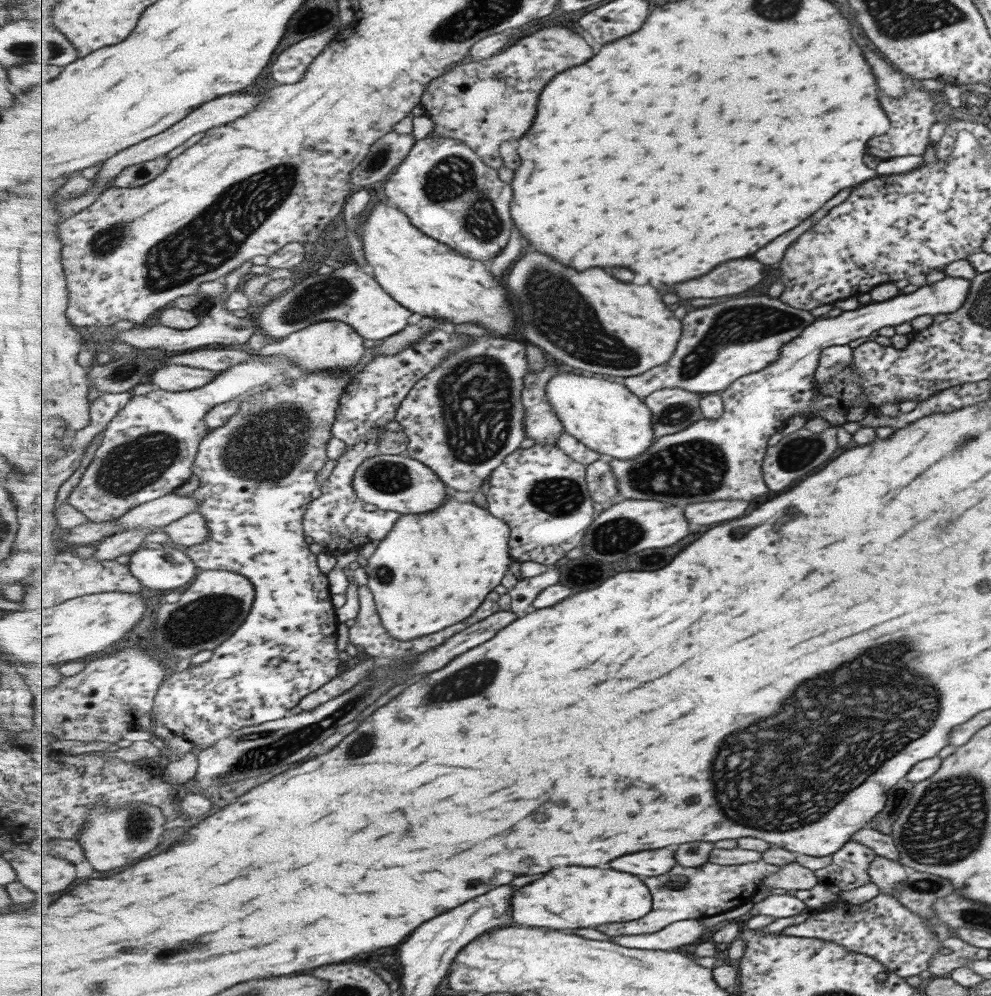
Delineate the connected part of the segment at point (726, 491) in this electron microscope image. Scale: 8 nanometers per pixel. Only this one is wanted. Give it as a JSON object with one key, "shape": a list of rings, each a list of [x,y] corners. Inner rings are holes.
{"shape":[[[945,276],[939,281],[919,287],[916,291],[911,293],[905,294],[901,292],[899,295],[889,298],[889,300],[883,300],[883,302],[871,301],[868,304],[861,304],[859,308],[855,308],[855,310],[843,311],[836,317],[815,317],[814,321],[811,322],[812,324],[809,324],[809,327],[806,327],[800,333],[799,337],[789,342],[789,344],[783,346],[781,358],[779,358],[777,362],[773,362],[771,366],[767,366],[767,368],[765,370],[761,370],[761,372],[753,373],[747,375],[746,377],[741,377],[738,381],[735,381],[733,385],[727,388],[727,390],[721,392],[725,407],[725,412],[721,418],[703,418],[703,420],[695,422],[693,426],[682,429],[681,432],[677,432],[677,434],[667,434],[663,437],[659,437],[658,440],[655,440],[655,444],[651,446],[649,450],[647,450],[647,453],[642,454],[640,458],[638,457],[633,460],[613,458],[613,460],[611,460],[609,463],[612,465],[615,477],[618,478],[617,487],[619,487],[619,494],[625,496],[625,498],[637,498],[639,500],[661,500],[661,502],[669,502],[669,504],[677,504],[677,506],[689,506],[689,504],[695,504],[695,502],[709,502],[709,500],[729,501],[729,498],[735,498],[735,500],[753,500],[753,498],[757,498],[757,496],[763,496],[763,494],[767,494],[770,488],[767,486],[767,482],[765,482],[763,463],[765,462],[765,453],[768,452],[769,441],[775,433],[784,428],[784,425],[790,420],[791,417],[799,412],[807,413],[807,410],[809,410],[809,406],[811,406],[811,398],[813,398],[812,389],[815,386],[815,383],[813,382],[814,373],[817,372],[823,348],[835,345],[846,345],[848,342],[851,342],[851,340],[870,336],[870,333],[873,331],[879,331],[884,327],[895,327],[903,324],[903,322],[909,322],[910,320],[913,320],[913,318],[917,318],[917,316],[923,316],[923,314],[925,314],[925,316],[932,317],[935,316],[935,314],[951,314],[951,312],[955,312],[955,310],[957,310],[959,306],[962,306],[963,302],[965,302],[967,293],[970,292],[970,286],[971,282],[965,280],[964,278]]]}

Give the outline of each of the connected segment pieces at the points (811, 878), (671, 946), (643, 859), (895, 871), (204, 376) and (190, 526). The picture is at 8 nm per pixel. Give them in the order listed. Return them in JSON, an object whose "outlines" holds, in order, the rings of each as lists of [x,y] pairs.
{"outlines":[[[[798,862],[785,864],[777,873],[773,873],[764,881],[771,888],[784,888],[786,890],[809,890],[817,884],[814,871],[801,866]]],[[[691,919],[670,924],[667,928],[653,934],[617,936],[617,938],[613,938],[613,942],[619,946],[625,946],[625,948],[675,951],[680,946],[697,942],[707,932],[713,932],[713,928],[705,926],[701,919]]],[[[673,846],[661,850],[643,850],[639,854],[627,854],[627,858],[619,858],[611,862],[611,868],[631,872],[637,876],[661,876],[675,868],[679,862],[675,858]]],[[[875,855],[869,863],[867,874],[870,882],[877,886],[878,892],[893,896],[895,883],[905,879],[908,870],[897,861]]],[[[172,364],[157,369],[153,374],[151,383],[154,388],[179,392],[205,386],[215,376],[215,371]]],[[[199,511],[187,514],[161,530],[169,536],[171,544],[181,544],[185,547],[203,544],[209,540],[207,518]]]]}

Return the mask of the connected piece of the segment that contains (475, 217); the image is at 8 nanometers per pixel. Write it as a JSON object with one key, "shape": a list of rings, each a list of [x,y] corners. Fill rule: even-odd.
{"shape":[[[432,135],[418,140],[384,188],[387,188],[384,192],[388,202],[407,214],[415,227],[468,258],[488,264],[499,256],[511,238],[515,226],[511,218],[511,184],[503,181],[499,170],[487,165],[475,150],[459,139]]]}

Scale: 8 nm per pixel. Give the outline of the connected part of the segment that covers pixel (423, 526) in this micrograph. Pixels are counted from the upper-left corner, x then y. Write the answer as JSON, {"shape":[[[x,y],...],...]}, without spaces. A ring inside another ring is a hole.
{"shape":[[[449,496],[446,504],[437,510],[433,510],[433,512],[402,515],[399,518],[399,522],[395,524],[394,529],[387,535],[387,538],[380,541],[372,556],[367,559],[367,565],[365,566],[365,572],[368,576],[367,585],[374,594],[377,612],[379,612],[380,620],[383,626],[387,628],[389,634],[393,638],[397,638],[397,640],[413,640],[413,638],[421,638],[422,636],[438,633],[440,630],[453,626],[453,624],[459,624],[459,622],[467,620],[469,616],[473,616],[475,612],[478,612],[486,598],[503,582],[505,574],[511,572],[511,564],[514,564],[510,548],[511,529],[507,522],[503,522],[501,518],[495,518],[488,509],[477,506],[477,504],[473,503],[473,500],[459,502],[455,496]]]}

